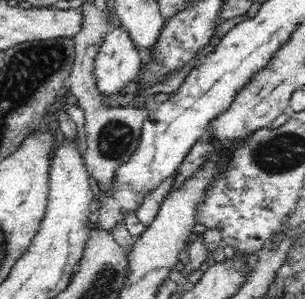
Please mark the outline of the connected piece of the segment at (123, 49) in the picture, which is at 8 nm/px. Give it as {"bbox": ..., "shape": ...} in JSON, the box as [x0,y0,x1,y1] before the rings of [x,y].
{"bbox":[93,27,144,97],"shape":[[[116,27],[102,41],[93,65],[97,91],[103,97],[118,97],[136,80],[144,55],[129,39],[128,32]]]}

